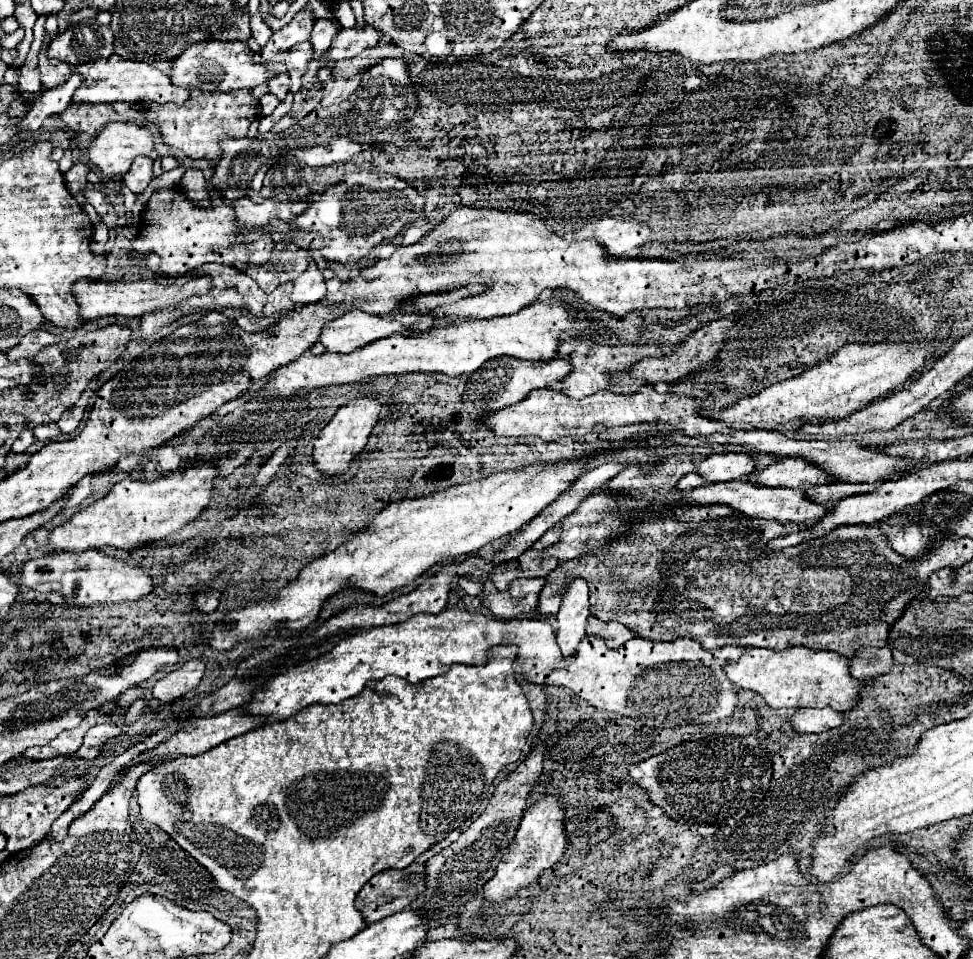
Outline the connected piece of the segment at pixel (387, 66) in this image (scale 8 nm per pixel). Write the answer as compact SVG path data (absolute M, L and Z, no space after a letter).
M384 59L378 65L370 67L350 99L334 103L330 107L314 109L284 133L266 133L226 141L222 139L222 159L218 159L212 175L214 187L218 187L218 191L224 193L226 199L238 199L246 197L250 189L258 191L262 187L264 169L282 159L296 159L306 165L330 165L350 161L356 153L372 149L372 137L366 139L366 135L374 135L378 131L378 111L372 111L368 107L370 101L378 101L380 85L392 85L392 89L410 85L410 71L404 59Z

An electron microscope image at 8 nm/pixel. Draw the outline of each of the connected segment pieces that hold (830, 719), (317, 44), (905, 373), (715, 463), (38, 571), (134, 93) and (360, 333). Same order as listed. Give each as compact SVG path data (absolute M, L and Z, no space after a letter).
M832 707L824 709L798 709L792 717L792 727L798 733L822 733L844 723L842 711L834 711Z
M316 19L310 43L314 47L314 57L318 59L332 43L332 39L338 35L338 21L336 19Z
M844 345L834 357L816 363L812 369L804 371L794 379L776 383L754 397L740 399L728 409L702 409L702 415L718 421L774 421L788 423L792 419L804 417L814 421L838 421L860 409L870 401L892 391L900 383L908 381L914 373L920 373L924 359L932 355L936 345L924 347L902 347L902 345Z
M722 453L710 455L698 463L696 473L702 475L708 483L746 479L756 469L750 453Z
M84 551L84 553L50 553L38 559L30 559L22 565L22 571L16 575L18 585L30 587L36 593L50 597L50 603L62 605L100 605L100 603L118 603L118 601L136 601L152 591L152 579L138 563L122 563L104 555L102 551Z
M110 55L106 59L96 59L90 63L82 63L76 67L78 73L84 75L84 83L76 89L72 101L76 103L114 103L114 101L128 101L134 107L150 107L152 103L164 105L164 103L176 103L182 105L190 91L184 87L178 87L170 83L170 77L158 71L156 67L148 65L144 61L124 59L120 55Z
M350 311L322 327L320 343L326 347L326 351L350 353L376 339L382 339L384 327L400 327L400 319Z

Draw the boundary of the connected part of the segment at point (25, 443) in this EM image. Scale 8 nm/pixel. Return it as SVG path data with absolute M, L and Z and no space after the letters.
M26 429L26 431L22 431L20 437L14 441L12 451L14 451L14 453L24 453L32 443L34 443L34 435L32 435L30 429Z

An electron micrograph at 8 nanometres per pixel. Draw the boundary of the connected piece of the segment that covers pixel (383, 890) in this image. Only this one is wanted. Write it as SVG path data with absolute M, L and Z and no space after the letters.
M416 861L406 869L386 869L382 873L374 875L358 893L356 907L366 917L366 923L380 921L388 915L394 915L398 911L404 911L410 903L425 889L425 877L422 867L426 867L424 861Z

